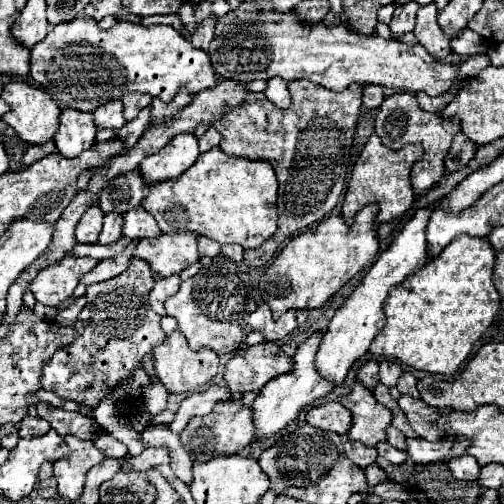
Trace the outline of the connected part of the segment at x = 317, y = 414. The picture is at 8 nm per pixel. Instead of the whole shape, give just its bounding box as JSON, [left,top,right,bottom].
[307,402,353,436]

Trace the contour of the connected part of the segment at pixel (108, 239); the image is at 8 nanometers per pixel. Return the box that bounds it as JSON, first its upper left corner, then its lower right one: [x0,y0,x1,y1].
[97,214,121,244]

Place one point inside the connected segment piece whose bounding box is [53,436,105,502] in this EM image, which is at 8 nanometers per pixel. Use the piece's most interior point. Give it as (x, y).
(70, 471)

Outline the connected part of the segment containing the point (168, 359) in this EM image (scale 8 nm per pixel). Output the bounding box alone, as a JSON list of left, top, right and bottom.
[153,330,219,392]

